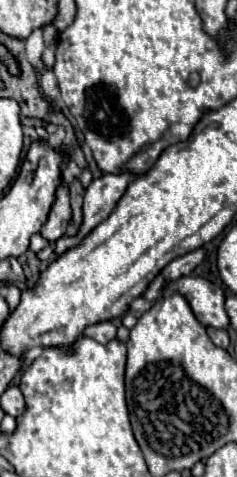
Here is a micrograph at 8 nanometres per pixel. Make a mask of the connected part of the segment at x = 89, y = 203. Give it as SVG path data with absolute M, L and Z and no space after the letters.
M120 173L120 175L102 175L100 179L94 179L90 183L84 195L82 205L84 219L80 231L74 237L60 237L60 241L56 241L54 245L56 255L62 255L66 249L76 247L100 221L104 221L112 213L114 205L128 187L128 179L130 179L128 173Z

